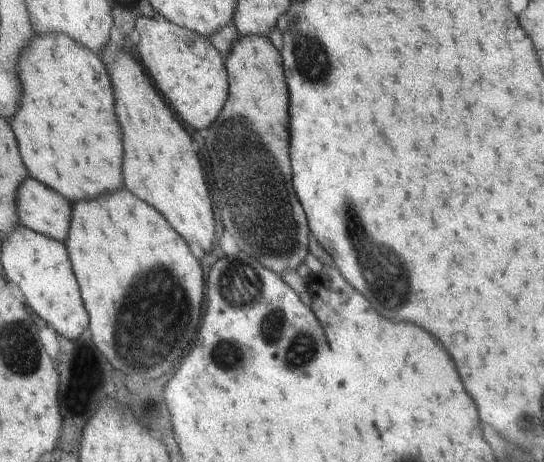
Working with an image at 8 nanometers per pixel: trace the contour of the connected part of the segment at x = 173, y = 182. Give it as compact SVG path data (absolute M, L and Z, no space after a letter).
M119 53L109 69L115 77L115 93L119 93L119 121L123 121L123 133L127 133L127 165L123 165L127 189L155 205L187 241L195 241L203 251L209 251L215 219L191 137L127 53Z

